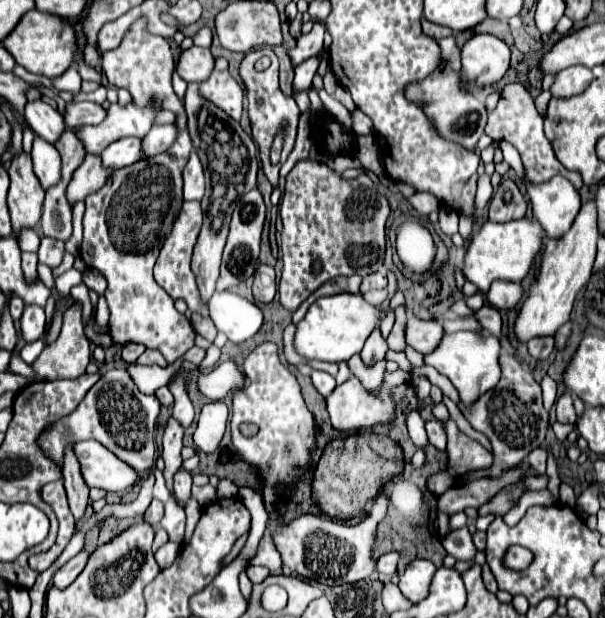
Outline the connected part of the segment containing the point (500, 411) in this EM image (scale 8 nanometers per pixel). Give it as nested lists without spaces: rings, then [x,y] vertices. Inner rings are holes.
[[[507,352],[501,354],[499,362],[503,370],[499,384],[487,394],[483,394],[479,402],[471,406],[471,410],[463,410],[463,412],[469,424],[489,438],[495,452],[493,464],[497,464],[497,468],[509,468],[521,462],[523,458],[527,458],[529,452],[533,452],[545,442],[549,428],[549,414],[541,402],[541,386],[539,382],[535,382],[531,372],[523,368],[521,362]],[[489,400],[491,400],[491,416],[489,416]]]

